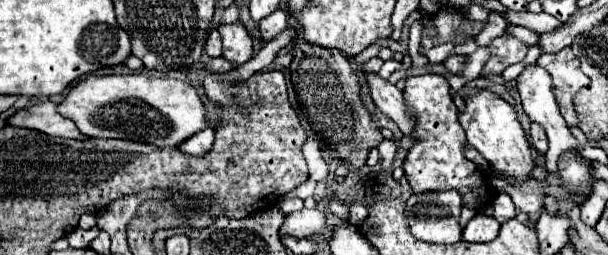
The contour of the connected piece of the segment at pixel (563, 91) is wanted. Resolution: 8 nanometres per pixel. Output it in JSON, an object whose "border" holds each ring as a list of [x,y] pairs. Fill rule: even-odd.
{"border":[[[563,48],[561,52],[555,52],[555,54],[541,54],[537,64],[545,68],[551,76],[551,86],[553,86],[553,94],[559,104],[561,116],[567,120],[569,126],[579,124],[579,118],[577,118],[577,112],[573,110],[571,100],[585,86],[585,82],[589,82],[589,78],[579,68],[579,60],[573,56],[569,48]]]}

